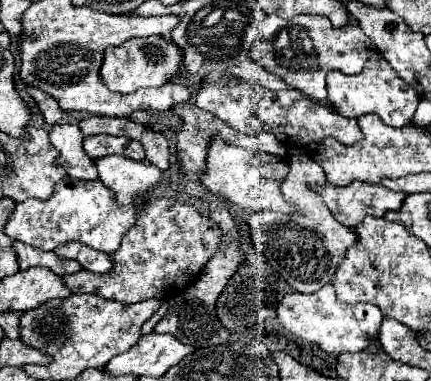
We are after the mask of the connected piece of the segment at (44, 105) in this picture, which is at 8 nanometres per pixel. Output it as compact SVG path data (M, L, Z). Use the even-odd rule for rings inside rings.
M28 87L28 93L34 97L34 101L36 101L40 113L42 113L42 117L44 117L44 121L46 121L48 125L56 125L56 123L64 117L64 111L60 111L58 101L56 101L54 97L50 97L50 95L46 95L44 91L38 91L38 89L34 89L34 87Z

